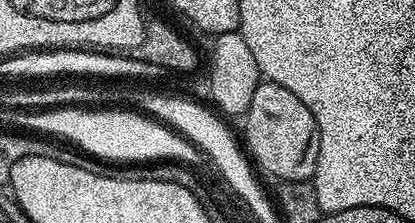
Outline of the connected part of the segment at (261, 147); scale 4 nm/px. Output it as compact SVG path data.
M262 81L258 89L254 89L254 97L242 116L242 122L247 154L259 170L261 167L266 174L280 179L276 181L288 185L302 183L315 176L320 140L318 125L314 121L314 113L310 113L310 109L306 109L306 105L302 105L302 101L294 97L290 89Z

